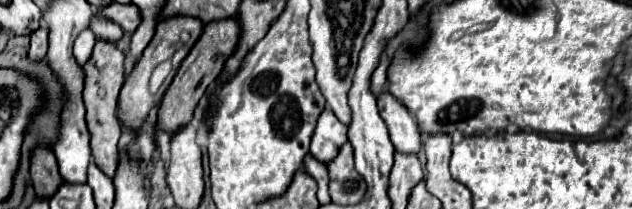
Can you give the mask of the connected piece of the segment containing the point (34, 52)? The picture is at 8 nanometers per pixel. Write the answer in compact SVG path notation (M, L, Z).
M42 25L40 29L36 29L30 35L30 47L28 47L28 57L34 61L40 61L46 57L48 51L48 29L46 25Z

